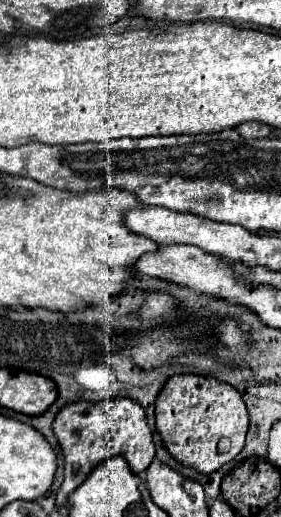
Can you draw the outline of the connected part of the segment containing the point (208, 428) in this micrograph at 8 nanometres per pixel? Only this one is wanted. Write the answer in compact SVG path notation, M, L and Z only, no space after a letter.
M201 374L171 376L157 396L155 420L171 456L183 466L197 468L203 474L211 474L233 460L245 446L249 428L247 408L239 390L227 382Z

